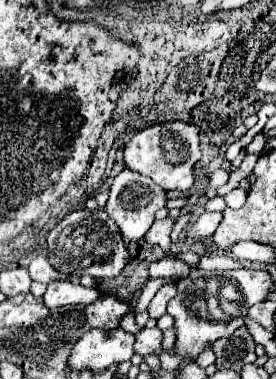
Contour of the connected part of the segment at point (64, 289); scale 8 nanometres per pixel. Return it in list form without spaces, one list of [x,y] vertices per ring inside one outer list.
[[[50,282],[44,294],[44,306],[60,308],[66,304],[90,304],[98,298],[96,288],[80,286],[78,282]]]

